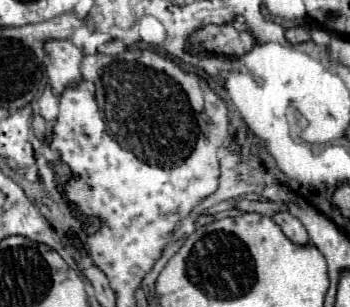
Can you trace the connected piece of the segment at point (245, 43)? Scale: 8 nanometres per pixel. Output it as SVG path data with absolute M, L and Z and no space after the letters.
M231 23L207 25L191 35L193 49L209 49L227 57L239 57L255 47L255 37L249 31L237 31Z

